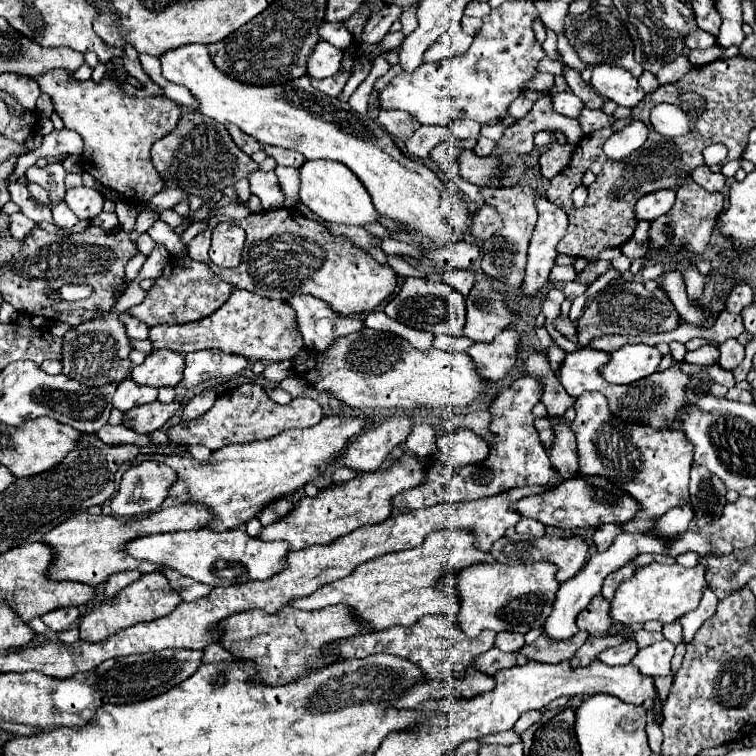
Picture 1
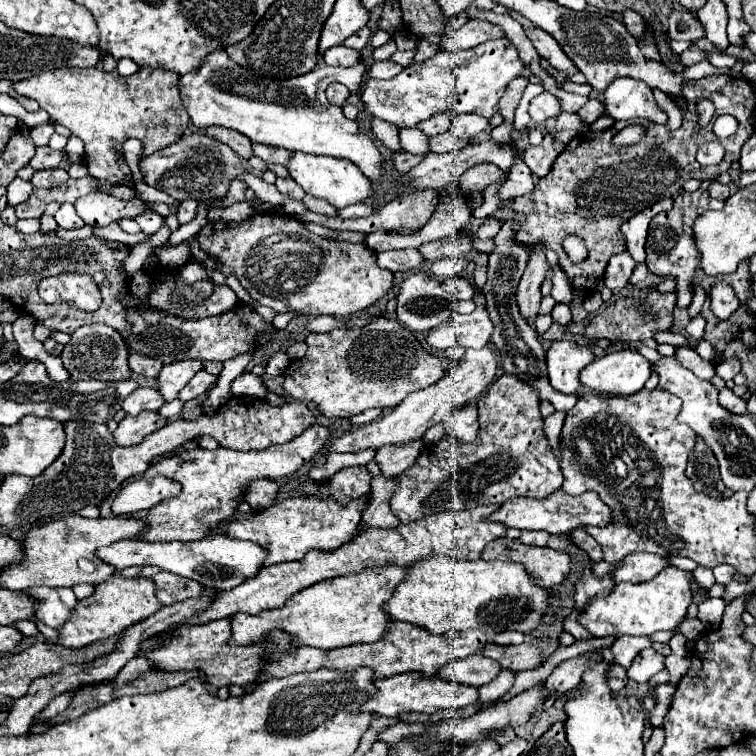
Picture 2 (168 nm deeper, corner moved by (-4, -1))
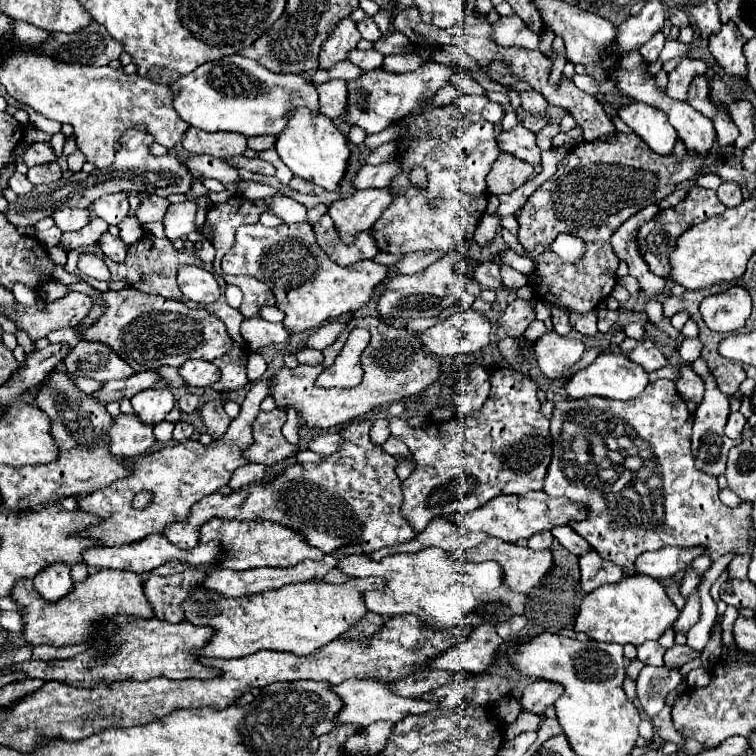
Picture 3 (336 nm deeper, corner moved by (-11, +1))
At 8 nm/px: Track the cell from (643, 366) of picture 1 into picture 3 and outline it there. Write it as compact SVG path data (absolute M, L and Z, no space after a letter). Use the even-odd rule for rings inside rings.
M602 352L590 366L568 378L564 388L570 398L556 402L554 414L550 418L554 454L544 478L544 492L548 496L564 496L588 510L586 520L570 522L568 526L572 526L572 530L576 530L576 534L580 534L604 560L620 566L624 576L636 574L634 562L642 552L660 550L662 546L706 546L706 554L712 560L732 550L736 550L738 556L744 554L748 550L752 504L744 502L738 508L728 508L718 500L718 480L694 466L690 452L694 416L688 412L680 394L676 394L676 386L670 380L646 384L648 374L640 366L630 362L624 354L612 352Z

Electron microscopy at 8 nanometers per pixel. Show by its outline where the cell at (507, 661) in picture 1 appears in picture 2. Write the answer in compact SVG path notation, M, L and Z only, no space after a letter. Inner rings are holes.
M475 654L465 660L455 660L447 664L439 674L455 684L469 684L469 686L483 686L495 680L495 676L501 672L501 666L495 660L489 660L487 656Z

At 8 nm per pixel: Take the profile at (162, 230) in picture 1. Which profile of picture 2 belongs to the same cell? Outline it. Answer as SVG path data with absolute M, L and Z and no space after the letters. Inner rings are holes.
M145 212L145 214L137 216L135 220L137 220L137 224L141 226L141 230L145 234L155 234L163 226L163 222L165 222L165 218L159 216L157 212Z

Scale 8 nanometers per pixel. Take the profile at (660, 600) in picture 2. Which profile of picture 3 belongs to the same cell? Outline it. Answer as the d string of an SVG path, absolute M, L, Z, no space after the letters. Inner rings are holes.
M636 574L616 584L600 586L598 590L586 594L574 624L574 632L584 632L588 638L598 642L640 646L648 640L658 640L664 634L664 630L676 622L676 618L678 610L666 596L666 586L658 584L650 576Z

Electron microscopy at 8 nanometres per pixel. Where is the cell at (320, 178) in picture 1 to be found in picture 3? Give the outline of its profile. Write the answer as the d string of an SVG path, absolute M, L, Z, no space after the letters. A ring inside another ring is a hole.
M296 110L288 120L288 130L276 138L276 152L280 160L294 172L294 176L316 182L328 192L338 190L338 184L346 172L350 148L342 132L334 122L322 114L312 114L312 110Z

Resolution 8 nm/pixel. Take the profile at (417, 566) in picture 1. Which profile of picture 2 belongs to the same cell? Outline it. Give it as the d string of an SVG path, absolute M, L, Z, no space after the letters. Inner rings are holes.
M389 564L383 568L367 568L359 574L339 576L333 580L317 582L285 602L285 606L277 610L265 610L257 616L249 614L235 614L231 618L233 624L233 644L253 644L263 638L273 628L285 630L295 638L297 644L303 646L315 646L315 648L339 648L347 644L365 644L365 642L377 642L385 634L393 618L383 610L383 604L393 596L395 588L405 580L409 566L397 566Z

